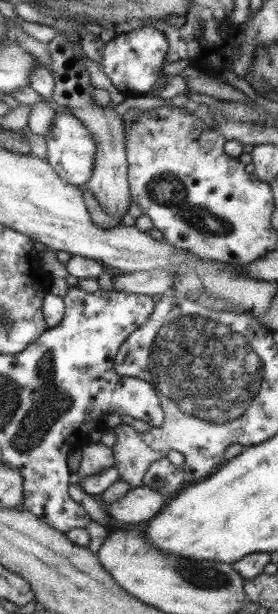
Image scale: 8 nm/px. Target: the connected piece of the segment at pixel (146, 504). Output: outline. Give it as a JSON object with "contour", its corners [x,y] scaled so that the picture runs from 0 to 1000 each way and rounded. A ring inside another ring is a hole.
{"contour":[[[486,793],[464,796],[450,809],[435,809],[421,819],[371,826],[392,842],[406,842],[428,852],[507,852],[558,845],[579,829],[594,826],[594,816],[579,803],[543,800],[529,793]]]}

